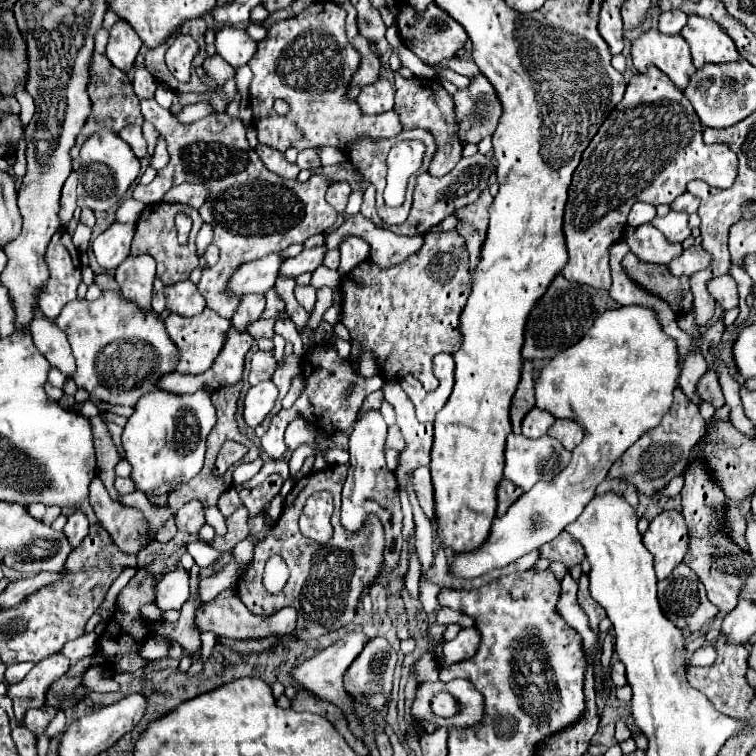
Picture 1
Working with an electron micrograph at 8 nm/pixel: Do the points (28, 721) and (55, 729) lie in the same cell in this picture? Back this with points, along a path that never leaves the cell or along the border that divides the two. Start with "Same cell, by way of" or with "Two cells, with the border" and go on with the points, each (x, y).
Two cells, with the border (46, 732), (49, 723), (53, 721), (53, 717), (57, 715), (57, 711), (59, 710)

